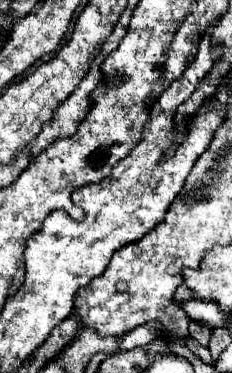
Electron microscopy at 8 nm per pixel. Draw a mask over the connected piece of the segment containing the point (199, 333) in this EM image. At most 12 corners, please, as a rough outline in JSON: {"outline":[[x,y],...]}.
{"outline":[[191,322],[189,334],[203,346],[209,344],[211,330]]}

